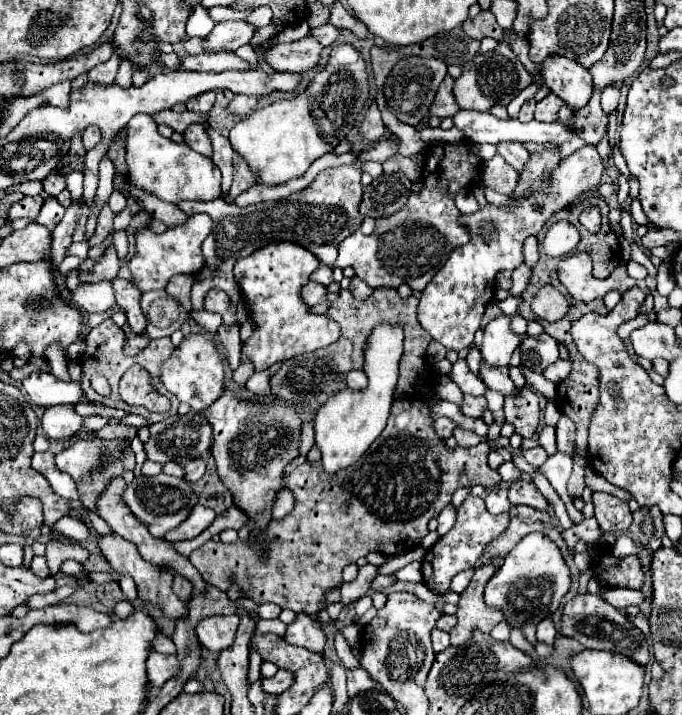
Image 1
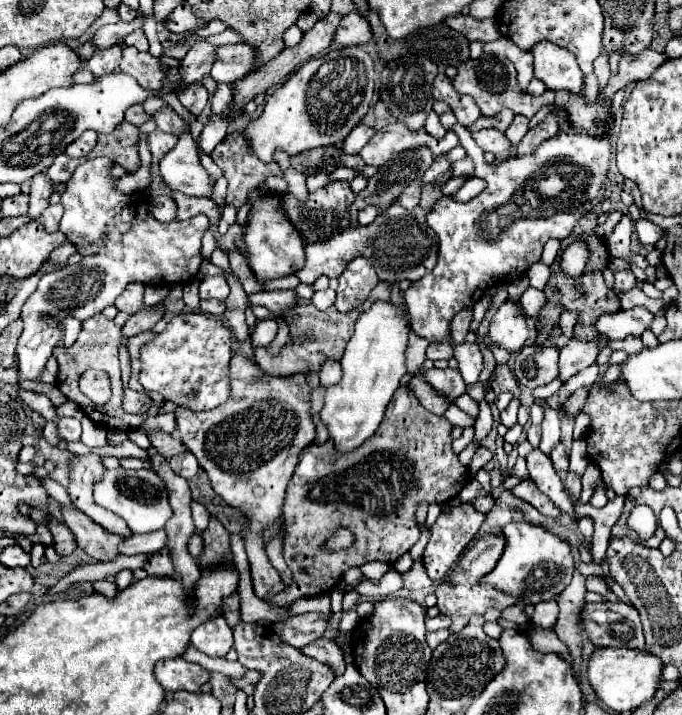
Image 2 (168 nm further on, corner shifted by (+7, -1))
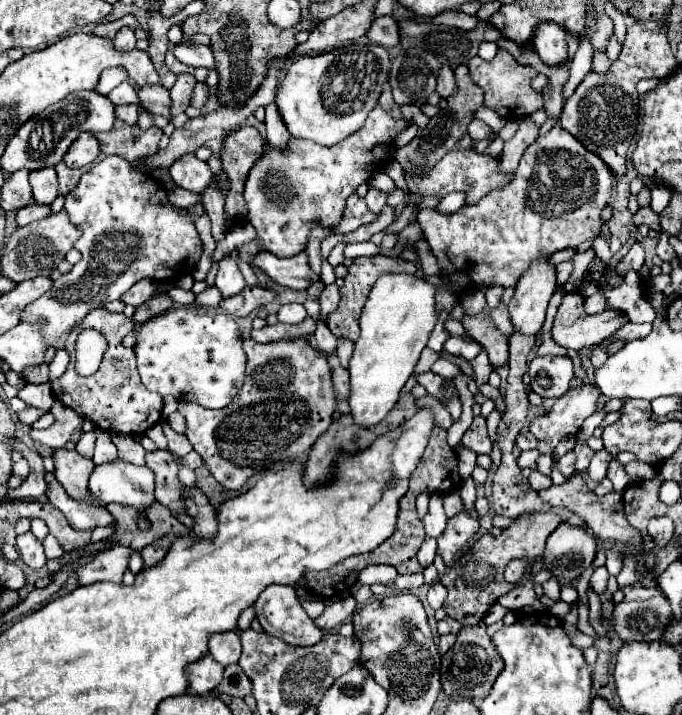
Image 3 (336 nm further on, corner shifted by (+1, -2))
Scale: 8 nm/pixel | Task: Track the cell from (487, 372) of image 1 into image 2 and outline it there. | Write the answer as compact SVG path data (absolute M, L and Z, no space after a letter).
M464 342L454 346L454 356L458 360L458 370L466 384L476 384L480 372L484 370L484 356L476 344Z

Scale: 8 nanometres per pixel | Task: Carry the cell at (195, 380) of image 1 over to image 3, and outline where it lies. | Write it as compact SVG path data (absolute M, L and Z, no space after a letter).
M196 305L170 309L162 315L150 317L142 325L134 327L136 345L134 353L138 359L138 373L146 389L156 391L160 395L174 395L178 401L192 401L206 409L222 409L226 407L242 389L246 377L246 353L242 349L240 329L236 321L218 309L202 309Z

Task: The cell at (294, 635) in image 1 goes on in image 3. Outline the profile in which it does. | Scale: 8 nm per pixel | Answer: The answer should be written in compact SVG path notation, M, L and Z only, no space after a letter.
M350 595L350 597L344 597L344 599L340 599L340 601L336 601L334 605L326 607L324 613L322 613L322 617L314 619L314 623L316 623L320 629L328 629L328 631L330 631L330 629L340 627L346 619L350 619L350 617L356 613L356 609L358 609L358 603L356 603L356 599Z

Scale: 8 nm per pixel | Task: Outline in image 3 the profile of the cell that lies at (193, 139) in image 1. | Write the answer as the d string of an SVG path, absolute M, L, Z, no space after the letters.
M144 85L138 91L140 107L148 109L154 115L170 117L170 93L162 85Z

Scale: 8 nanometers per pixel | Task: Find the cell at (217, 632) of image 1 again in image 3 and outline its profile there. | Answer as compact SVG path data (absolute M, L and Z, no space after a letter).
M232 631L212 635L208 645L210 645L210 655L218 663L222 663L224 667L236 663L238 657L240 657L240 637L236 633L232 633Z

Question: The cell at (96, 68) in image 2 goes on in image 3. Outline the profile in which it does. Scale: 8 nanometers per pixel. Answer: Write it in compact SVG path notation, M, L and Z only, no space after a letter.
M122 27L114 37L114 47L118 51L132 51L136 47L136 33L134 27Z

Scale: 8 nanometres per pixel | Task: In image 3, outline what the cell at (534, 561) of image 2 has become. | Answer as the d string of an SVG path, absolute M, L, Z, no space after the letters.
M562 523L546 541L544 563L548 563L548 569L556 577L562 575L564 579L576 579L592 565L598 543L598 537L584 527Z

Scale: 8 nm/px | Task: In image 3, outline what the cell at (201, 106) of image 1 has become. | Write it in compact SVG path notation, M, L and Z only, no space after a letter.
M196 83L192 89L192 97L190 97L190 105L196 109L202 109L208 101L208 87L204 83Z

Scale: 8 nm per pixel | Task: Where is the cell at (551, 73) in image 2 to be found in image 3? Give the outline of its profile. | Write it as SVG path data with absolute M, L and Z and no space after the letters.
M554 21L538 25L532 43L536 47L536 53L542 57L546 65L562 65L568 61L566 31L560 25L554 25Z

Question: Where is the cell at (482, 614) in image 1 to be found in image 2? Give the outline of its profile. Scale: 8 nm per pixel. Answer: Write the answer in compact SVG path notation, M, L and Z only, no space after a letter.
M490 534L490 536L484 536L480 540L474 540L466 548L462 558L458 560L456 568L452 570L452 574L448 574L444 578L444 582L436 586L434 594L438 596L438 608L440 608L442 614L452 618L452 626L448 628L450 632L460 632L468 624L468 618L472 614L486 614L490 608L504 610L504 608L516 604L516 598L512 598L508 594L502 594L496 588L492 588L492 586L480 586L478 584L478 580L482 576L492 572L492 568L496 566L496 560L500 560L500 556L502 556L502 550L504 550L504 536Z

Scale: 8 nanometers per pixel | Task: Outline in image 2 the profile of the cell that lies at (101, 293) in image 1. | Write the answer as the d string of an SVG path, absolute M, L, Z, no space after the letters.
M94 158L84 162L82 166L76 168L76 172L72 174L72 178L68 180L68 186L62 194L62 206L64 206L64 216L60 220L60 230L66 234L66 238L78 246L78 252L84 254L84 260L76 266L66 266L58 272L50 272L44 274L36 292L24 302L22 306L22 320L24 320L24 332L18 340L18 356L20 356L20 364L18 364L18 372L22 380L30 380L30 382L38 382L40 376L46 370L46 362L52 356L54 346L60 340L60 332L62 328L50 328L46 324L40 322L40 316L54 316L60 322L64 320L66 314L74 314L76 318L86 320L88 316L96 316L100 314L106 306L112 306L114 300L124 292L124 288L130 282L142 282L142 284L186 284L192 278L196 278L202 256L200 256L200 248L202 248L202 236L208 230L208 218L204 214L198 214L186 222L170 222L170 224L162 224L158 220L154 220L148 210L146 210L146 198L136 198L136 196L144 196L144 194L132 194L132 196L122 196L114 190L114 178L108 176L108 170L114 166L112 160L108 158Z

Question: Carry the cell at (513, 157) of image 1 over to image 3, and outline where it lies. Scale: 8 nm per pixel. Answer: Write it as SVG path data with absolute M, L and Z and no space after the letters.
M472 119L472 121L470 121L468 135L470 135L474 141L480 141L480 139L484 139L484 137L490 135L490 127L488 127L484 121L480 121L480 119Z

